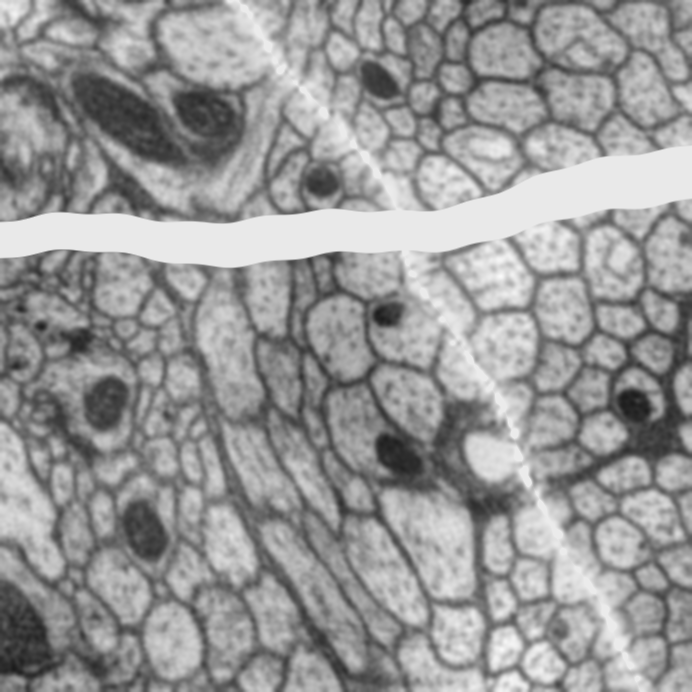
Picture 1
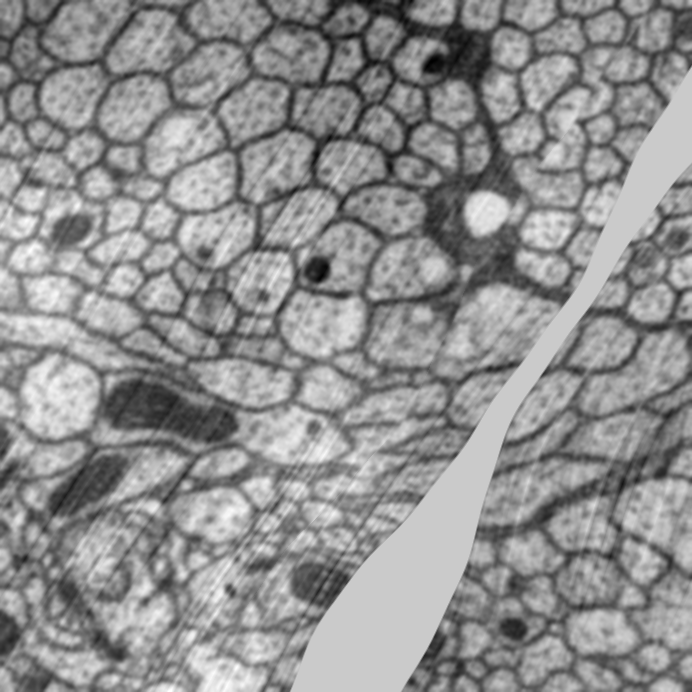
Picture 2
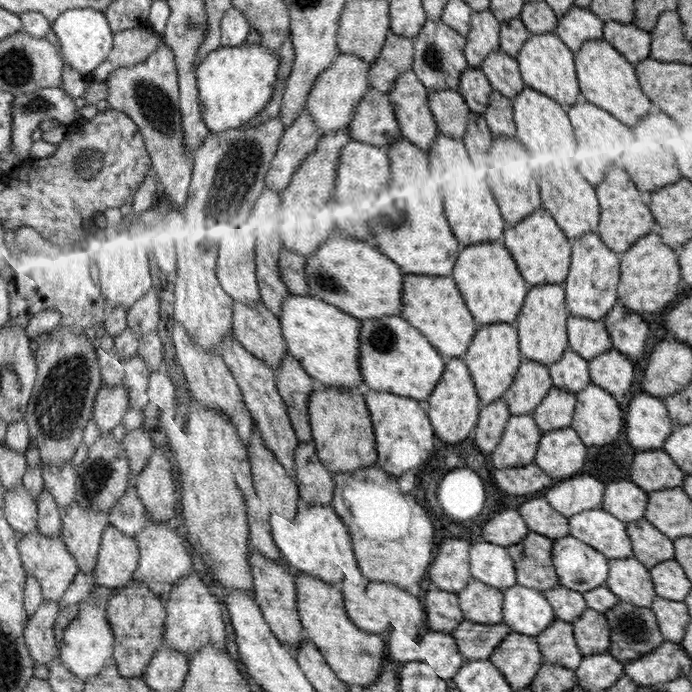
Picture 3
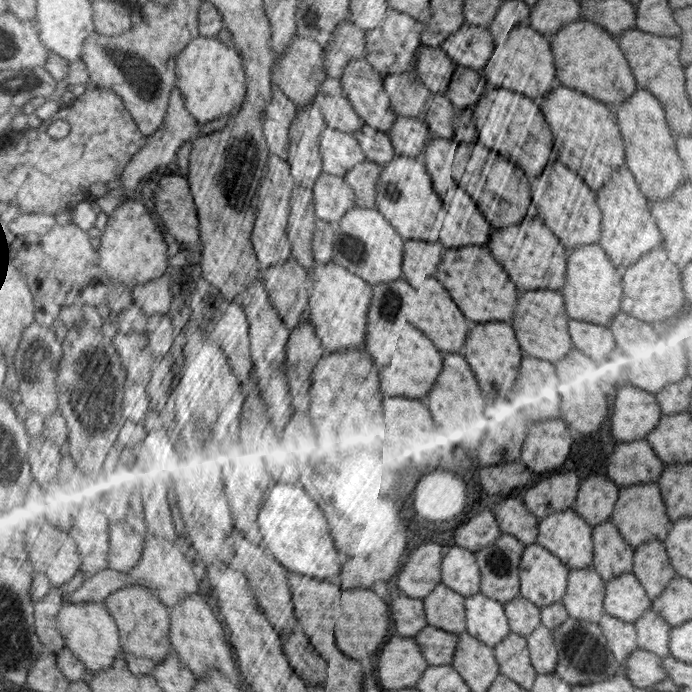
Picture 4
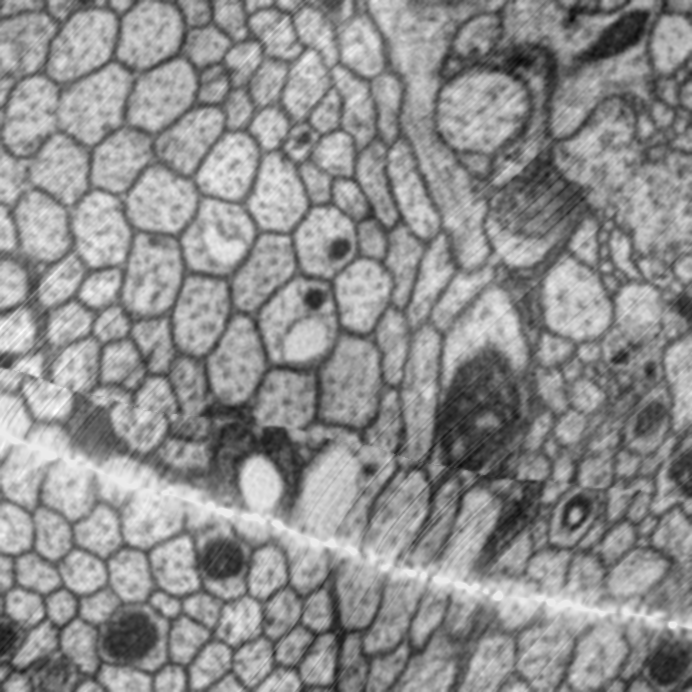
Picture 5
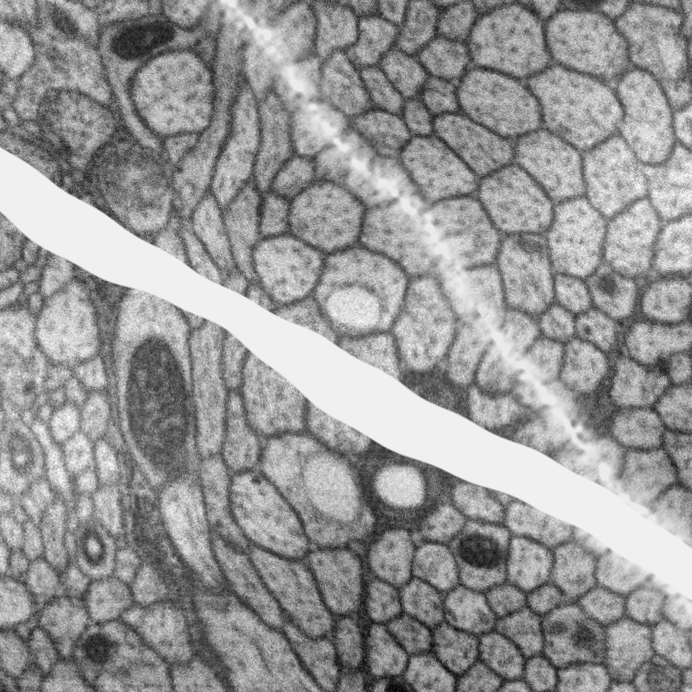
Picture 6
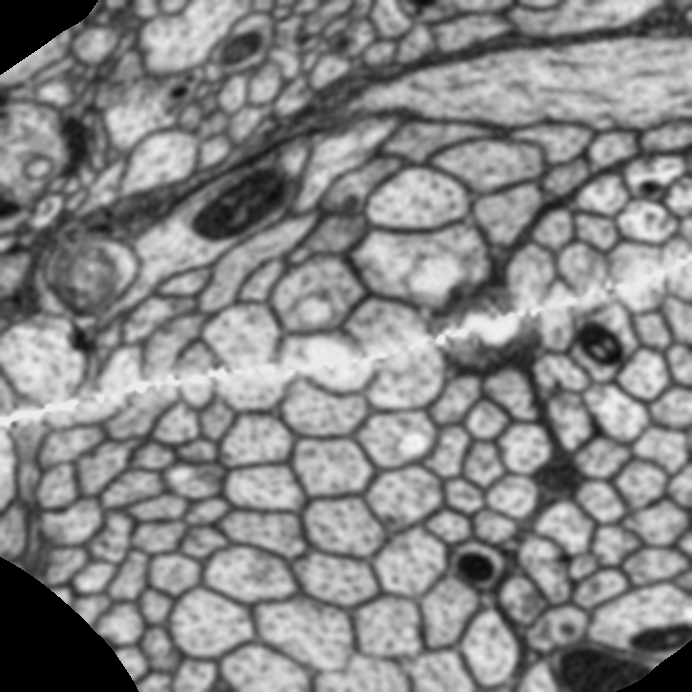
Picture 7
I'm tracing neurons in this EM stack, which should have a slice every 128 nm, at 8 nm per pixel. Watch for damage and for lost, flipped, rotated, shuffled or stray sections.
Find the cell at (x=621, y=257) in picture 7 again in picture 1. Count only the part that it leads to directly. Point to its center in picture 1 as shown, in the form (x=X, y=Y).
(x=568, y=629)

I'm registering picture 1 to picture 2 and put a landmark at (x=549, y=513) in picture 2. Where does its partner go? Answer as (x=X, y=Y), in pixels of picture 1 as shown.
(x=280, y=594)

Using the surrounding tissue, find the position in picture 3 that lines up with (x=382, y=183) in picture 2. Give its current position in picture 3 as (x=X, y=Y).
(x=486, y=399)

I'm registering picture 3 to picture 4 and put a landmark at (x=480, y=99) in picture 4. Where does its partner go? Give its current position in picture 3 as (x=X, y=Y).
(x=509, y=87)

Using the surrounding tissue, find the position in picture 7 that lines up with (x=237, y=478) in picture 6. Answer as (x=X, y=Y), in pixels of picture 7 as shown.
(x=376, y=209)

